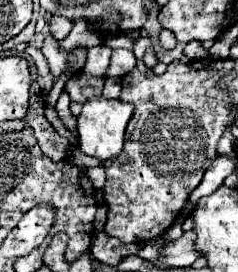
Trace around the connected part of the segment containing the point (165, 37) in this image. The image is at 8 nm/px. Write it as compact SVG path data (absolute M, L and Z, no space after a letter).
M161 29L161 31L159 31L159 45L161 45L161 49L165 49L165 51L173 49L173 47L177 45L173 31L169 31L169 29Z

